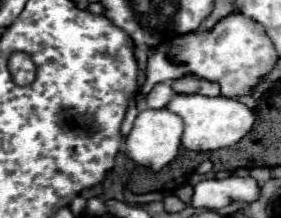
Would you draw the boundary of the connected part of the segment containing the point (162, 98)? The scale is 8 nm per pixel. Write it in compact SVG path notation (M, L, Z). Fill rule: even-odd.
M168 82L166 84L158 84L146 96L146 106L148 108L166 108L168 102L172 100L172 96L174 96L174 90L172 90L172 86Z

